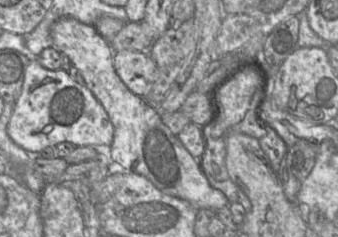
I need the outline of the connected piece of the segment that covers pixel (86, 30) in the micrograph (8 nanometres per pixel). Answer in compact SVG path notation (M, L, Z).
M62 17L52 24L50 36L52 47L66 55L80 71L84 85L109 116L114 127L109 146L111 164L144 176L163 193L185 200L197 209L216 211L229 205L226 196L209 184L199 161L163 123L155 108L132 93L123 83L114 69L114 51L94 25L82 23L72 17Z

